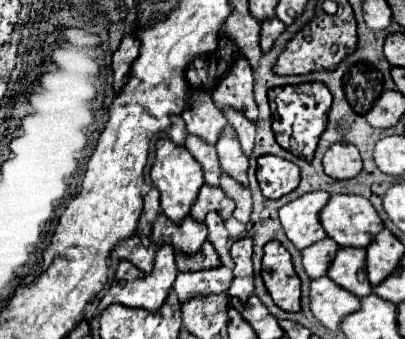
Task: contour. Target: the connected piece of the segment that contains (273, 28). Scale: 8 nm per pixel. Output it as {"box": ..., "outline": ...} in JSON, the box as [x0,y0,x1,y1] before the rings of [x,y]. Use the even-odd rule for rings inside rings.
{"box":[259,17,285,51],"outline":[[[275,17],[269,19],[269,21],[265,21],[265,23],[261,23],[261,39],[259,39],[261,49],[263,49],[263,51],[269,51],[271,45],[273,45],[273,41],[275,41],[283,31],[285,31],[285,25],[283,25],[281,21],[277,21]]]}

